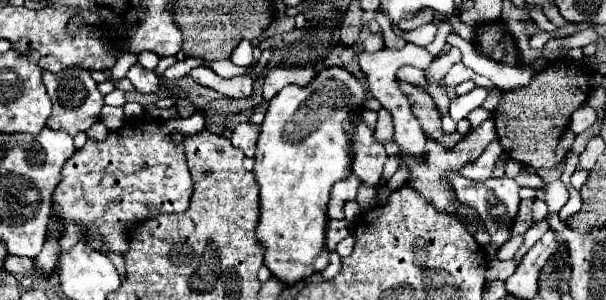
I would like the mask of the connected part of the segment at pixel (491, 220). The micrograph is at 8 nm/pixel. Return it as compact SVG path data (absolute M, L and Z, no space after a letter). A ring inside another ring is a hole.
M454 172L446 173L446 177L450 180L455 187L455 193L460 203L470 205L482 219L484 227L490 233L490 245L486 247L488 255L494 257L496 251L510 239L510 229L512 229L512 221L518 213L518 185L514 179L510 177L500 177L500 179L486 179L486 181L472 181L472 179L464 179L462 175Z

